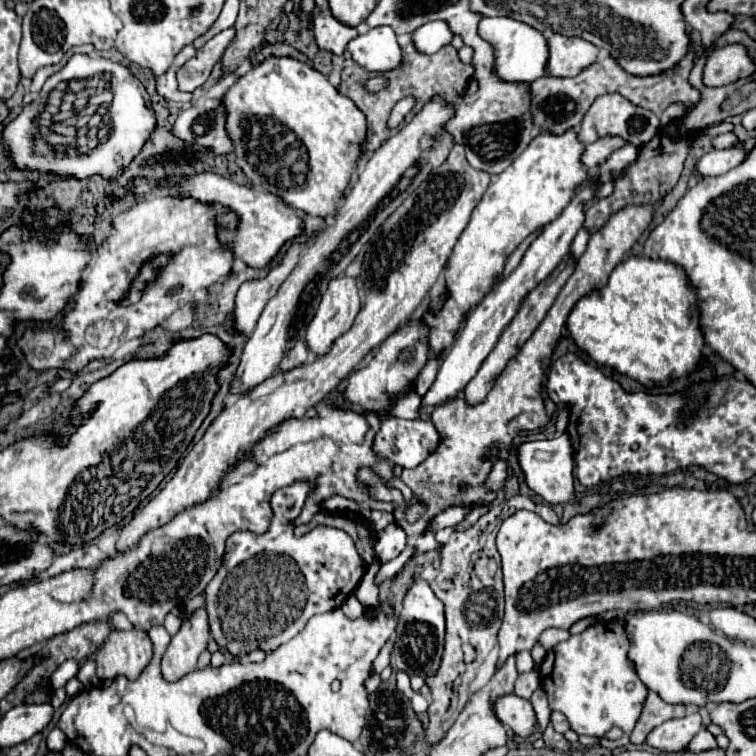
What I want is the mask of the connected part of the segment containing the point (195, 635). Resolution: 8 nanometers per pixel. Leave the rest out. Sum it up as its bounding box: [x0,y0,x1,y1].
[161,608,209,682]

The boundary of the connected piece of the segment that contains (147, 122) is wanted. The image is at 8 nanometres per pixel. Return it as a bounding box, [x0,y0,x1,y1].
[3,54,155,180]

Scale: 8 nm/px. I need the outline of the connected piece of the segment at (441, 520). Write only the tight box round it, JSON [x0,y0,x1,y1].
[431,506,471,530]

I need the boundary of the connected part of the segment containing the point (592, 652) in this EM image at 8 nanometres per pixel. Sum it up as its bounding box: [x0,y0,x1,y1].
[539,622,647,750]

